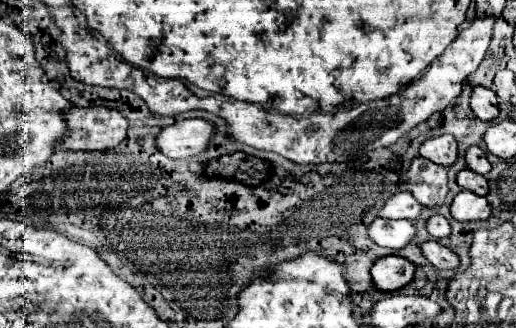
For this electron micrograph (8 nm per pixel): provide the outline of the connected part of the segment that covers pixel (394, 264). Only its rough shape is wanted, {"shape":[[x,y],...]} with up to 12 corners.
{"shape":[[401,256],[373,264],[373,280],[383,292],[413,282],[415,266]]}

